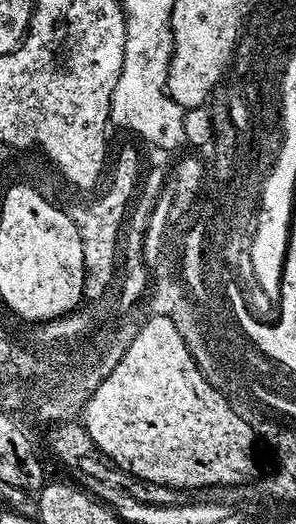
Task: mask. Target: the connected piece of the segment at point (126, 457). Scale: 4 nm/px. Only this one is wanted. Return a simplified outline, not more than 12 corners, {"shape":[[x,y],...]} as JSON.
{"shape":[[149,316],[85,433],[154,487],[238,487],[256,443]]}

